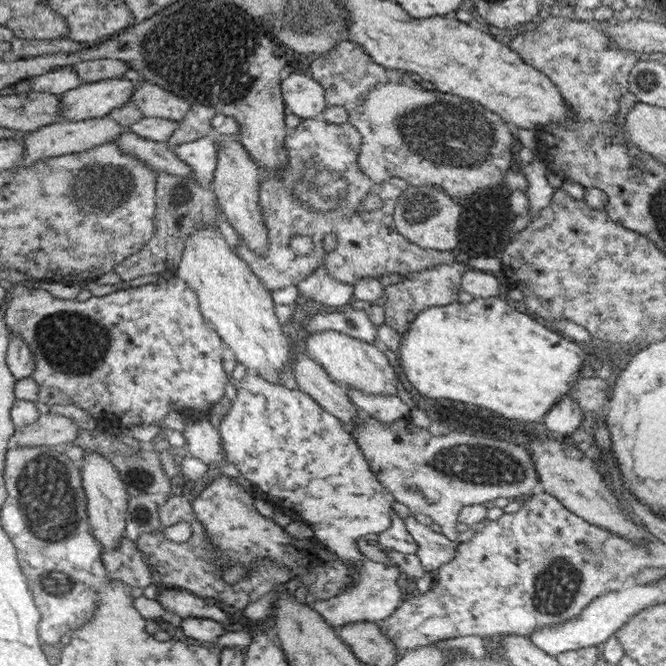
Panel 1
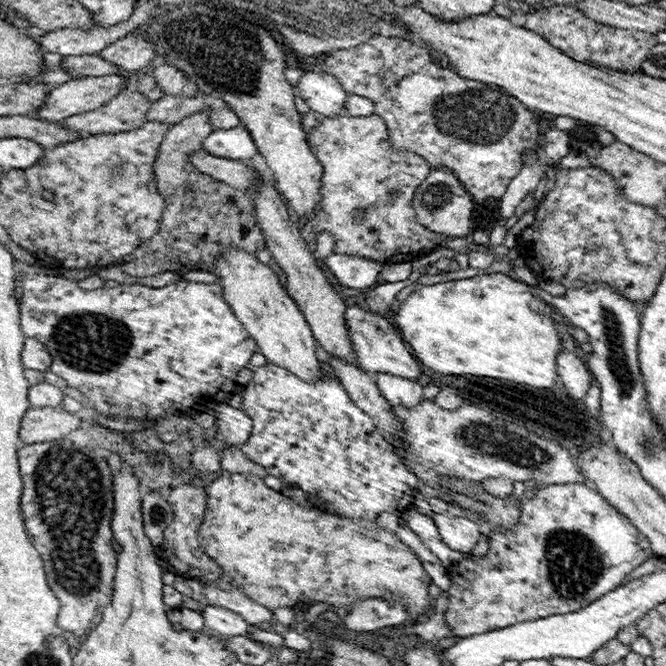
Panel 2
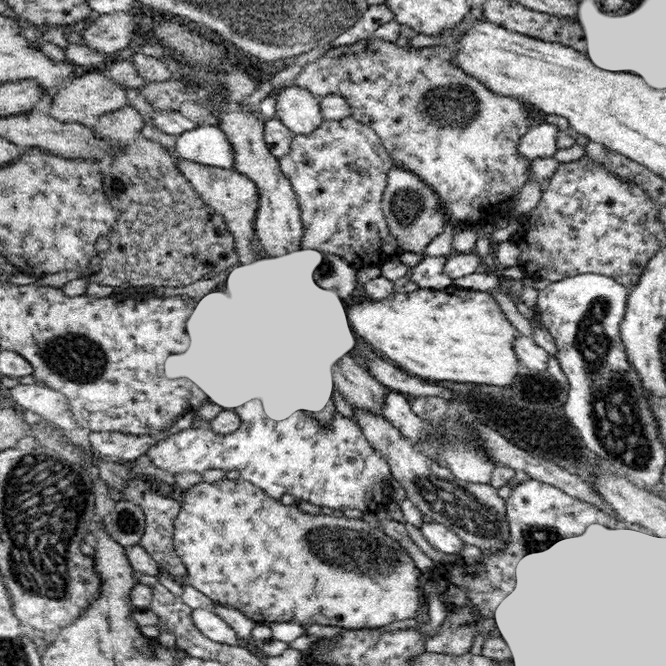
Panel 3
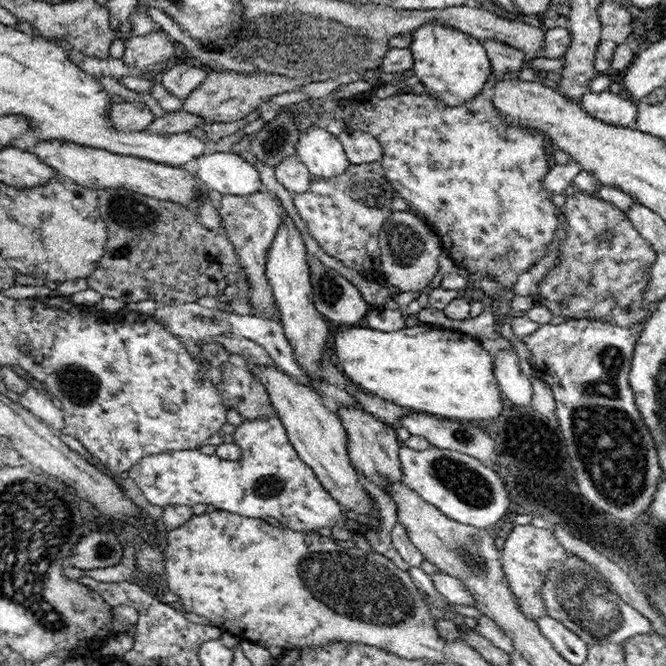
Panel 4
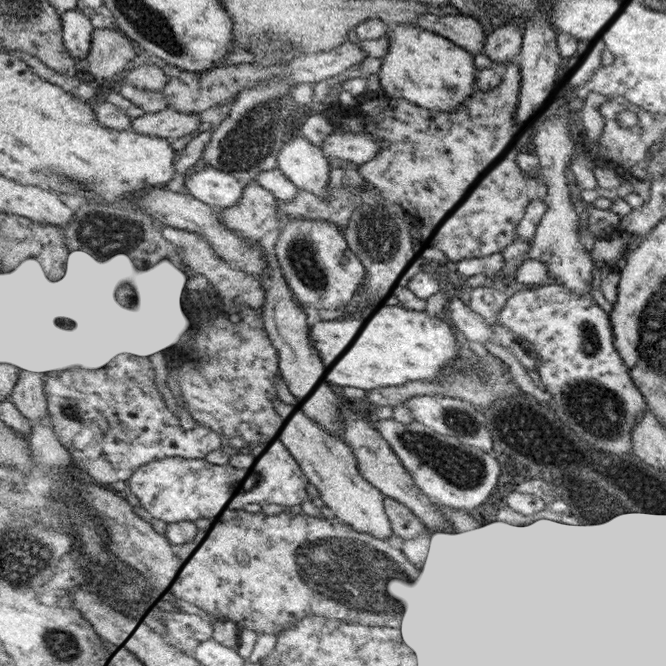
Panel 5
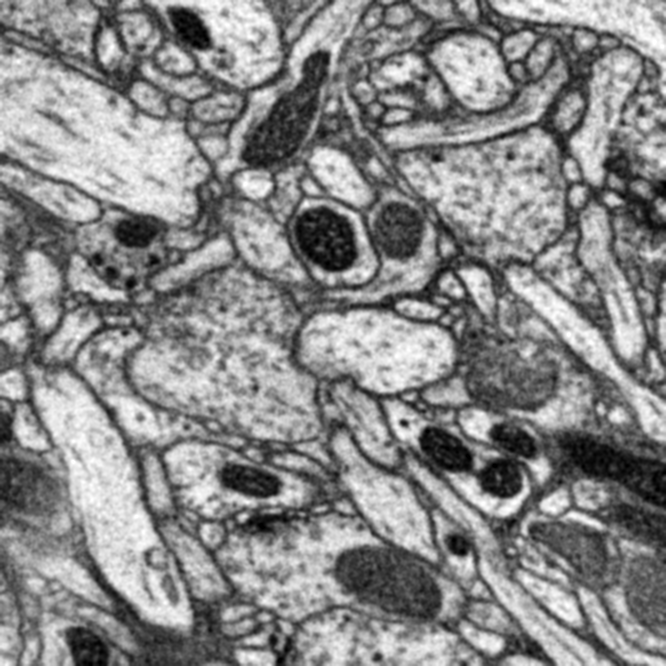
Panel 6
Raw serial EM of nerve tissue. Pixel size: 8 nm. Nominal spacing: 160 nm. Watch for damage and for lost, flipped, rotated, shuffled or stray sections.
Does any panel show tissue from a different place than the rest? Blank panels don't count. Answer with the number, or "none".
none

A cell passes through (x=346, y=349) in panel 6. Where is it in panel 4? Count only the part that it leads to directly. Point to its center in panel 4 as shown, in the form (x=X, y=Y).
(x=438, y=372)

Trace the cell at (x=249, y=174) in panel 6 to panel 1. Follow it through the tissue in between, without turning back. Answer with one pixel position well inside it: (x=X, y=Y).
(x=201, y=154)

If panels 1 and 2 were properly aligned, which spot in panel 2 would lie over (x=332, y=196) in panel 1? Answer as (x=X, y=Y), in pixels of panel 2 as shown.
(x=355, y=189)

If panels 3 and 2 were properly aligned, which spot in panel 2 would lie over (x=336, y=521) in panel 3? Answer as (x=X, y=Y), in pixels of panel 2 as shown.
(x=360, y=516)

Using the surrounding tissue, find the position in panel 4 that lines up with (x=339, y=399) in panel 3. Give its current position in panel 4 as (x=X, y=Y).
(x=334, y=436)

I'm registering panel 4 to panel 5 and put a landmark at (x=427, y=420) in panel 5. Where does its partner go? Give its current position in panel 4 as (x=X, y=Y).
(x=445, y=442)

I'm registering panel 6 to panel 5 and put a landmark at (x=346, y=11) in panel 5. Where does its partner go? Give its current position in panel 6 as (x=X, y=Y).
(x=374, y=5)

